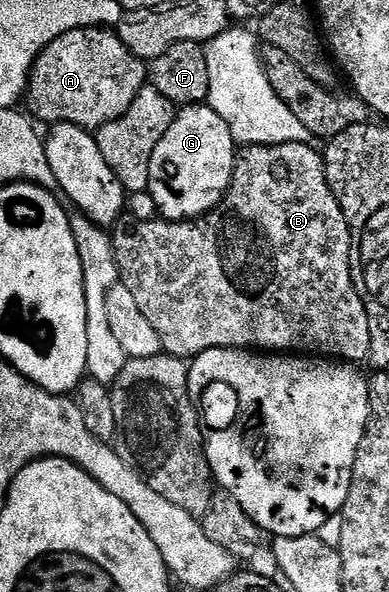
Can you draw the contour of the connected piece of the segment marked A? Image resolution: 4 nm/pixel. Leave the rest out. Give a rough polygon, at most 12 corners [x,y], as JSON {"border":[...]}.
{"border":[[78,27],[39,54],[40,124],[122,117],[148,64],[118,33]]}

